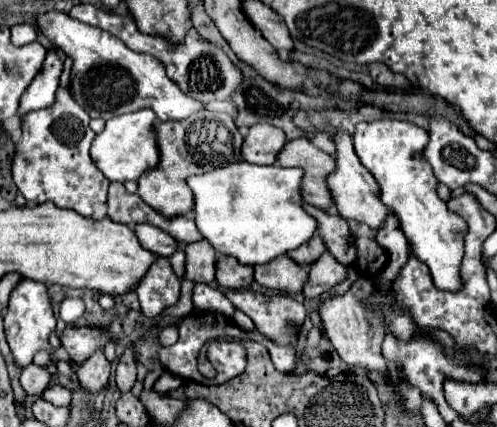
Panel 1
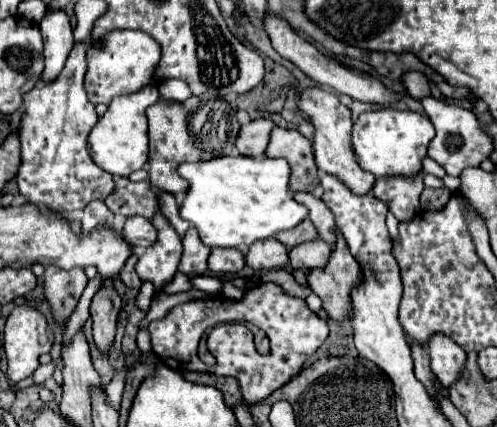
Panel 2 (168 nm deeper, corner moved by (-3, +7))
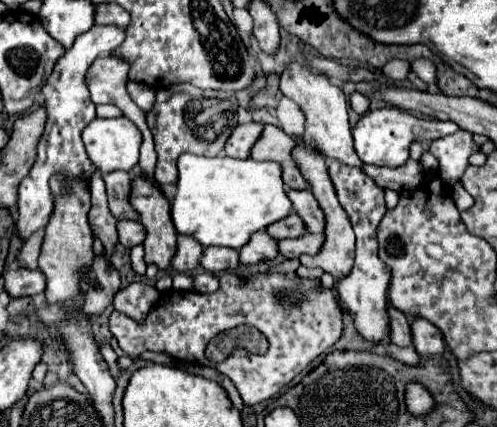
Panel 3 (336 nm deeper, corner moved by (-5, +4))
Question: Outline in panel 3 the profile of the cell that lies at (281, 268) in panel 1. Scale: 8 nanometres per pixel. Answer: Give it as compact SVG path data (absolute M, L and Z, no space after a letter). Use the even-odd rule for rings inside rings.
M255 232L255 236L251 236L251 242L241 248L239 262L257 264L263 260L273 260L277 254L277 242L271 236L267 236L267 232Z

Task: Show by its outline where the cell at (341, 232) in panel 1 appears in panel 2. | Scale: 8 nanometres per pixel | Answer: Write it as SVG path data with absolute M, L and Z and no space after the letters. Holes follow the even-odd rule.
M295 193L293 197L295 197L295 201L299 201L301 205L305 205L309 209L309 219L317 227L319 237L323 241L327 241L329 245L335 245L337 227L335 227L335 217L333 217L331 209L321 199L313 197L311 193Z

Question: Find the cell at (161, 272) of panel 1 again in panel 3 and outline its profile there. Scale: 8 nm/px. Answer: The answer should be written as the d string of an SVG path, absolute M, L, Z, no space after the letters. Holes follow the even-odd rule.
M139 174L139 176L133 178L129 204L133 204L133 208L139 212L141 224L143 224L143 228L147 232L145 242L143 242L143 246L145 246L145 262L147 264L151 264L151 262L157 264L159 270L169 268L169 262L175 256L175 248L177 248L177 232L175 232L175 228L171 224L171 204L169 204L169 200L165 198L161 188L153 180L149 180L143 174Z

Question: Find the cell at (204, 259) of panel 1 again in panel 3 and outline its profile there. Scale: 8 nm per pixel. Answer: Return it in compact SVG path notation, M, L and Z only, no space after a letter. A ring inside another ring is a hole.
M177 236L177 252L171 260L171 266L179 272L191 272L199 266L199 256L203 254L203 246L191 236Z

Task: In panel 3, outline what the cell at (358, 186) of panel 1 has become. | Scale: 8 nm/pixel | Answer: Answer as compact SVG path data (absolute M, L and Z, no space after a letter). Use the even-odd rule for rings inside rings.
M291 62L283 72L281 72L281 82L279 82L281 92L295 100L299 108L305 114L305 142L315 146L321 154L327 158L337 158L343 164L357 166L361 168L363 162L353 150L353 136L351 136L351 126L349 126L349 114L347 114L347 98L343 90L335 84L329 82L327 76L315 74L309 66Z

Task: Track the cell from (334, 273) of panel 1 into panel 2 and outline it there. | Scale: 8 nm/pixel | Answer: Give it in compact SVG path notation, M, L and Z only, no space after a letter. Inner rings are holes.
M321 239L297 245L289 249L291 269L301 269L305 273L309 273L309 269L321 269L323 265L327 265L331 253L333 253L333 247Z

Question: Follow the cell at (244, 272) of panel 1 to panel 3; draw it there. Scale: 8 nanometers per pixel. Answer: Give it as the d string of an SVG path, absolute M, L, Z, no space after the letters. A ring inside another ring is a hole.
M205 248L199 264L209 272L235 270L239 266L239 252L233 248Z

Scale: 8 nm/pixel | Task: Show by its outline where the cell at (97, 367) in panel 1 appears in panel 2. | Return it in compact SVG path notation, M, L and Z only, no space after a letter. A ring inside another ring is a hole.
M101 287L91 301L91 319L93 319L93 341L101 353L107 353L115 339L117 313L121 309L121 297L115 289Z

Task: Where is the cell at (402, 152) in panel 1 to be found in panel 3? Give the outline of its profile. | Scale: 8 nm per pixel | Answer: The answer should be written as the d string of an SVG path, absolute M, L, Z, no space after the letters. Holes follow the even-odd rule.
M381 108L381 110L371 110L359 118L359 122L353 128L353 140L355 140L355 152L365 164L375 164L375 166L401 166L409 158L409 144L413 140L435 140L447 134L457 132L459 126L455 122L443 122L435 118L417 118L405 110L399 108Z

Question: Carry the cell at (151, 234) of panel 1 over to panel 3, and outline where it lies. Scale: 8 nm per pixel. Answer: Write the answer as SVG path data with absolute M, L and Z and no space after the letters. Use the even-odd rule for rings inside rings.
M119 220L117 234L119 234L119 242L127 248L133 248L135 244L141 244L145 240L145 228L133 220Z

